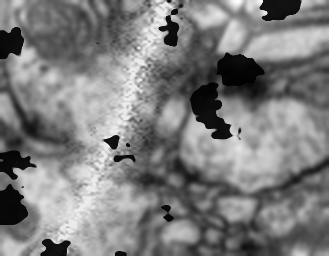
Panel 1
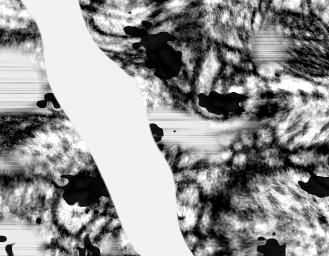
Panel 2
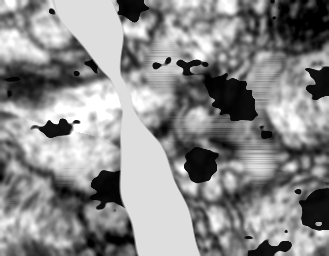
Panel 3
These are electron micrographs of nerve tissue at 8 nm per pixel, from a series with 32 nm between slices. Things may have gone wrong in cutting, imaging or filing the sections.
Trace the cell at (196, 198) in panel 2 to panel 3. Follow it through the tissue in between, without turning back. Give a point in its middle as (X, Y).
(217, 219)

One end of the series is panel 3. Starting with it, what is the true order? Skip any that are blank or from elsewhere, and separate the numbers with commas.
3, 1, 2

